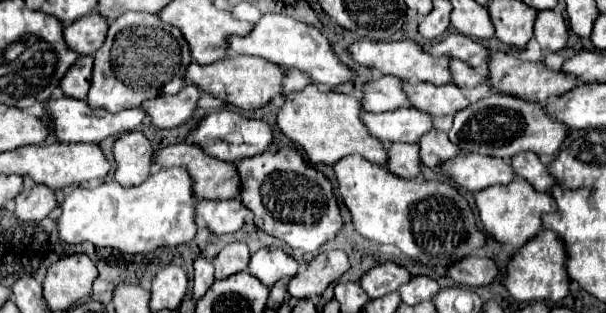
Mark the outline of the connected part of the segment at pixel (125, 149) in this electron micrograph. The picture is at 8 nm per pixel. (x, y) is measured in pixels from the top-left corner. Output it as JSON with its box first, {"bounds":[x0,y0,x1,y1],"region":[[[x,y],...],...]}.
{"bounds":[113,131,153,187],"region":[[[131,131],[121,135],[113,143],[113,155],[115,155],[115,181],[123,187],[135,187],[141,185],[153,165],[153,149],[143,133]]]}

